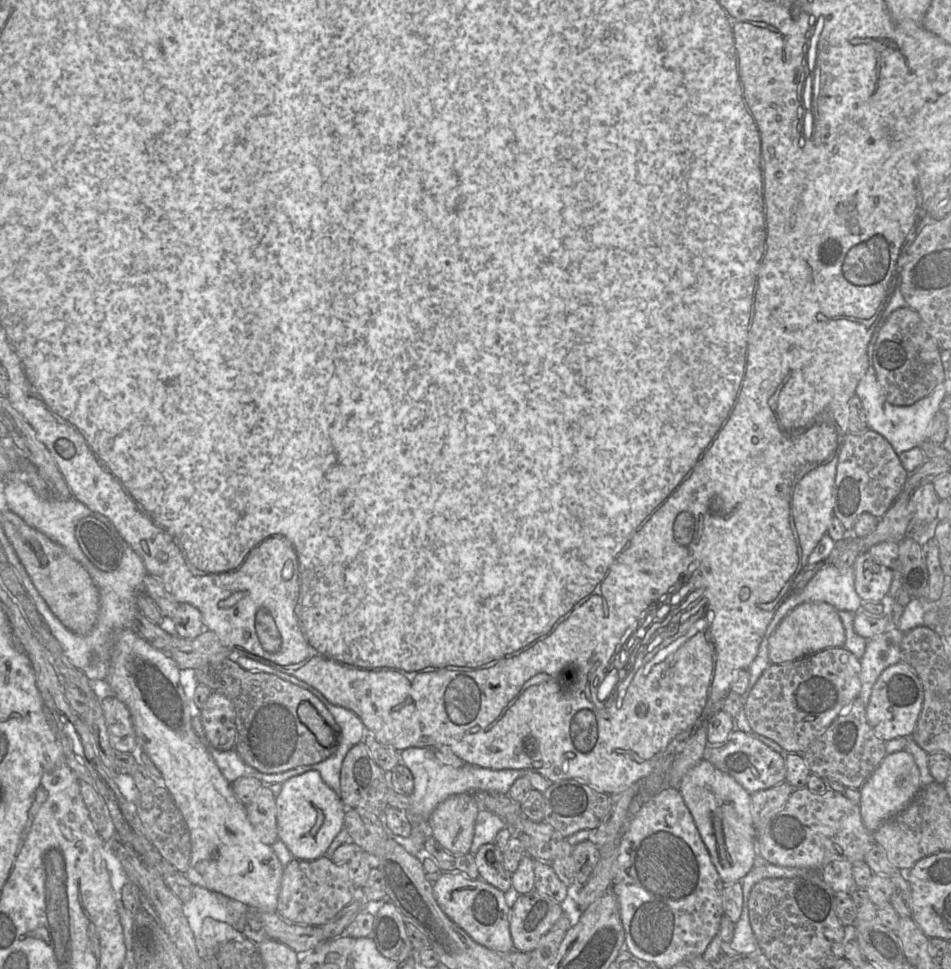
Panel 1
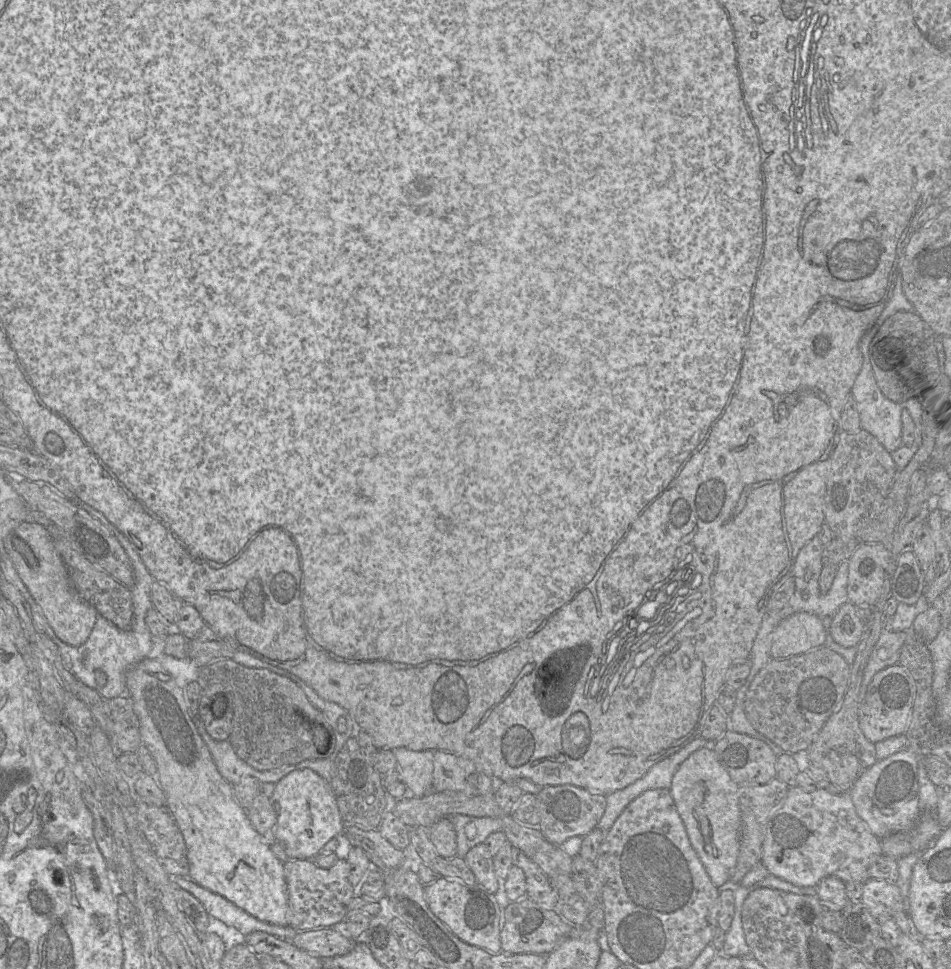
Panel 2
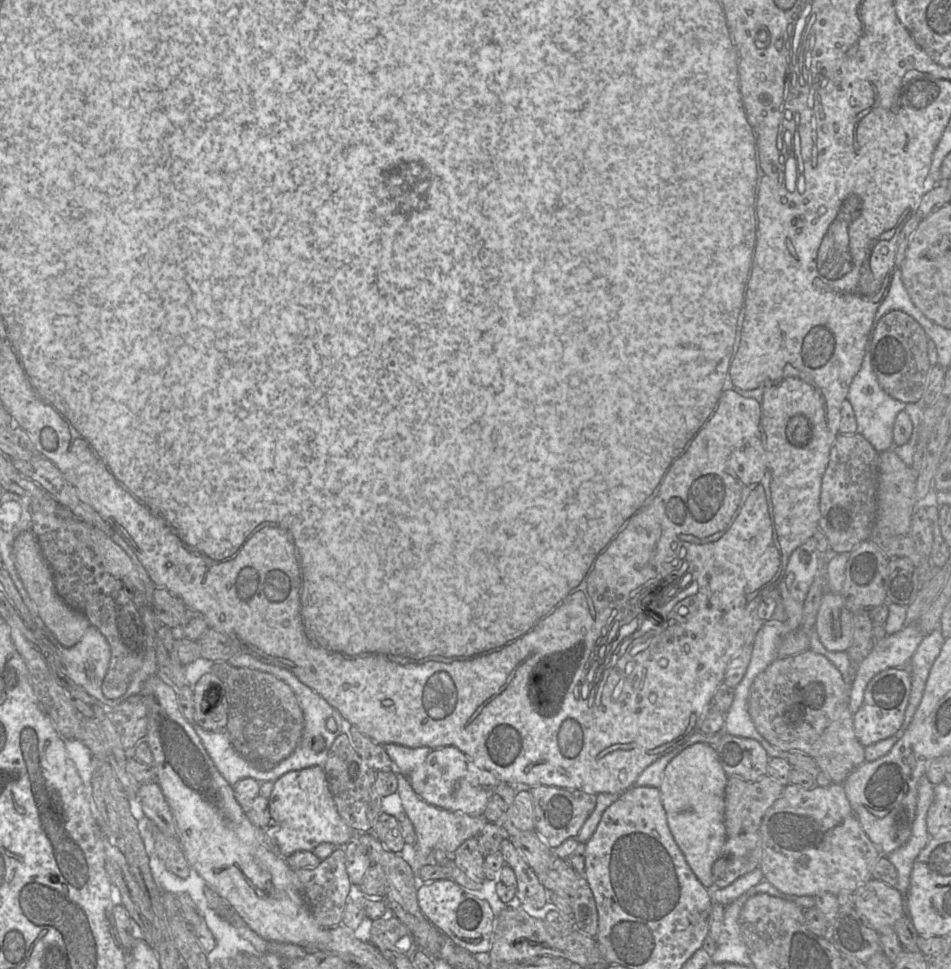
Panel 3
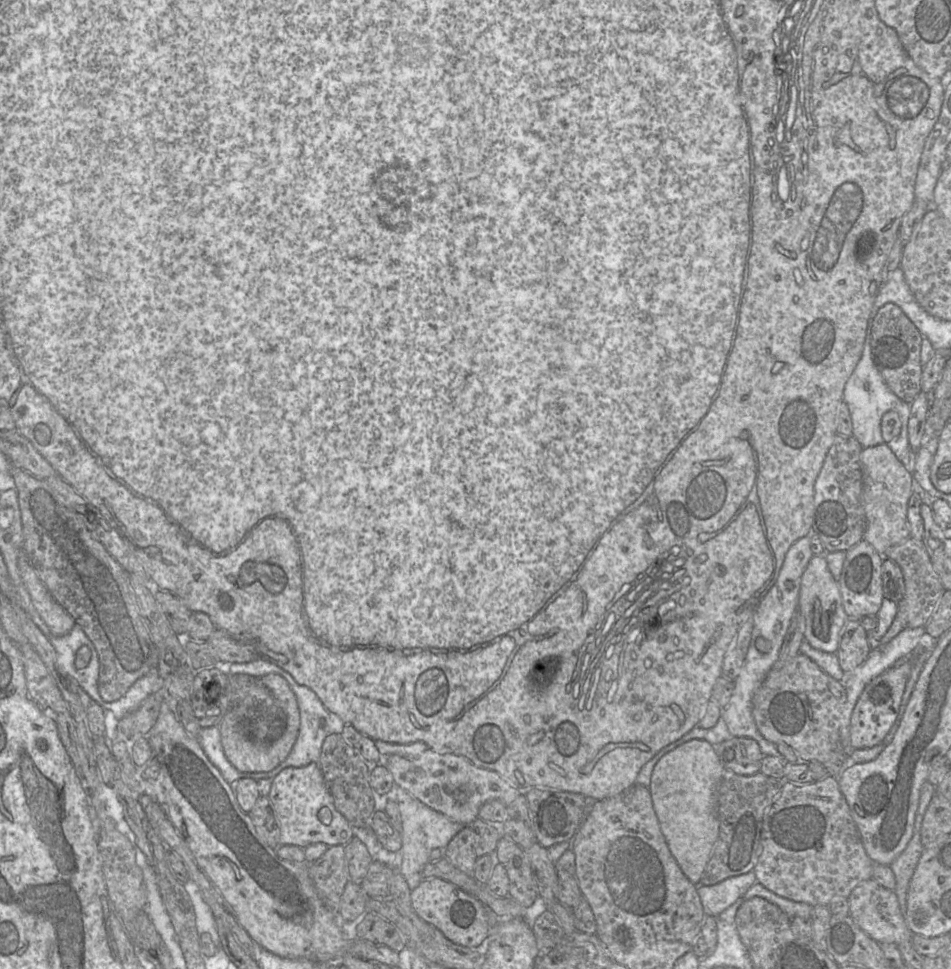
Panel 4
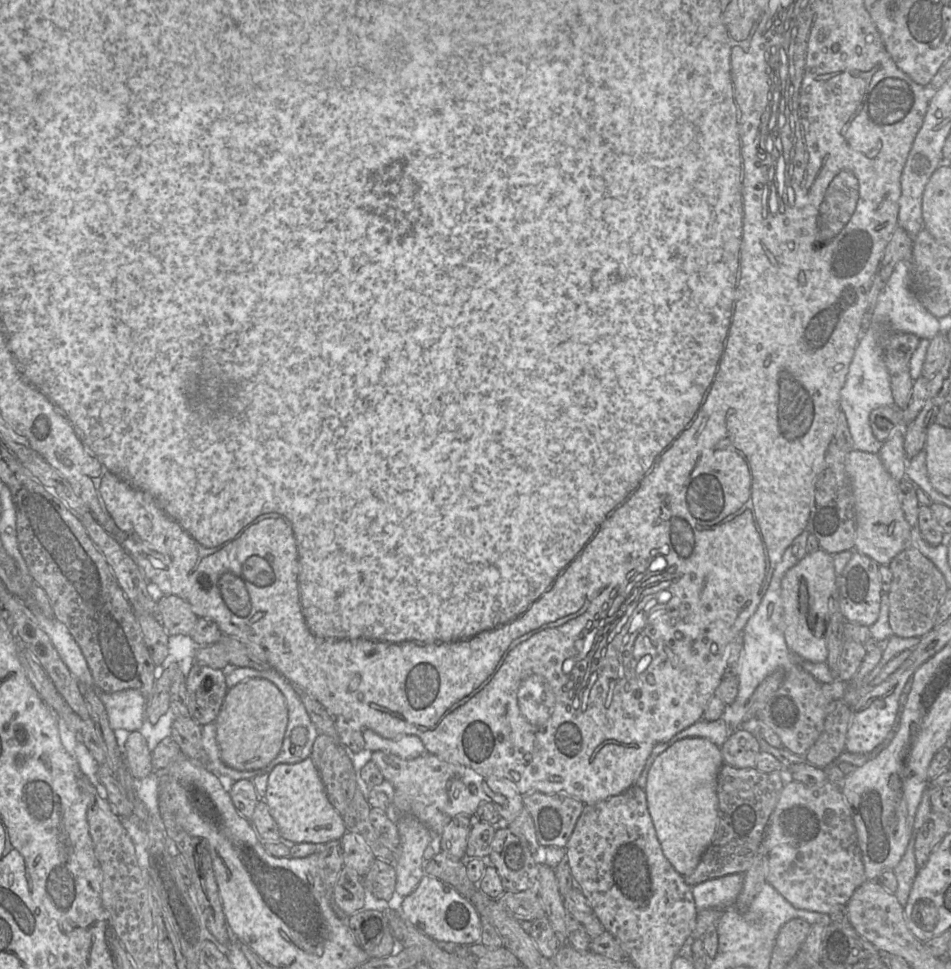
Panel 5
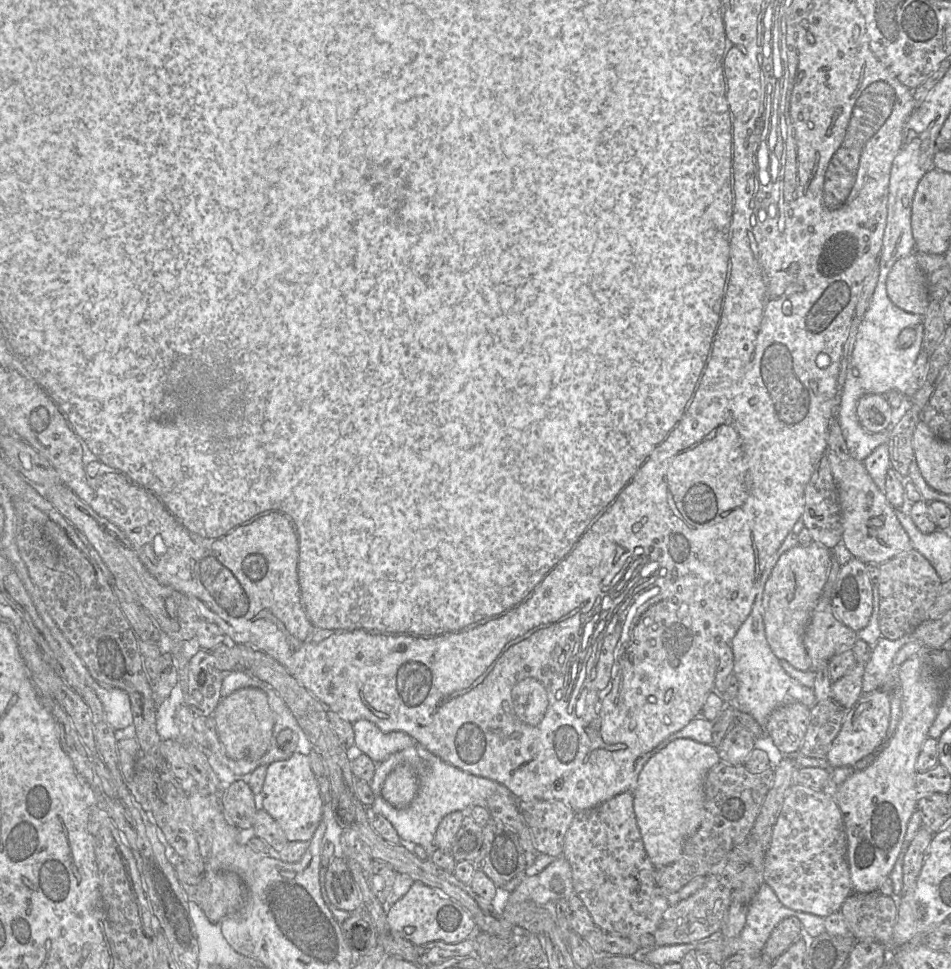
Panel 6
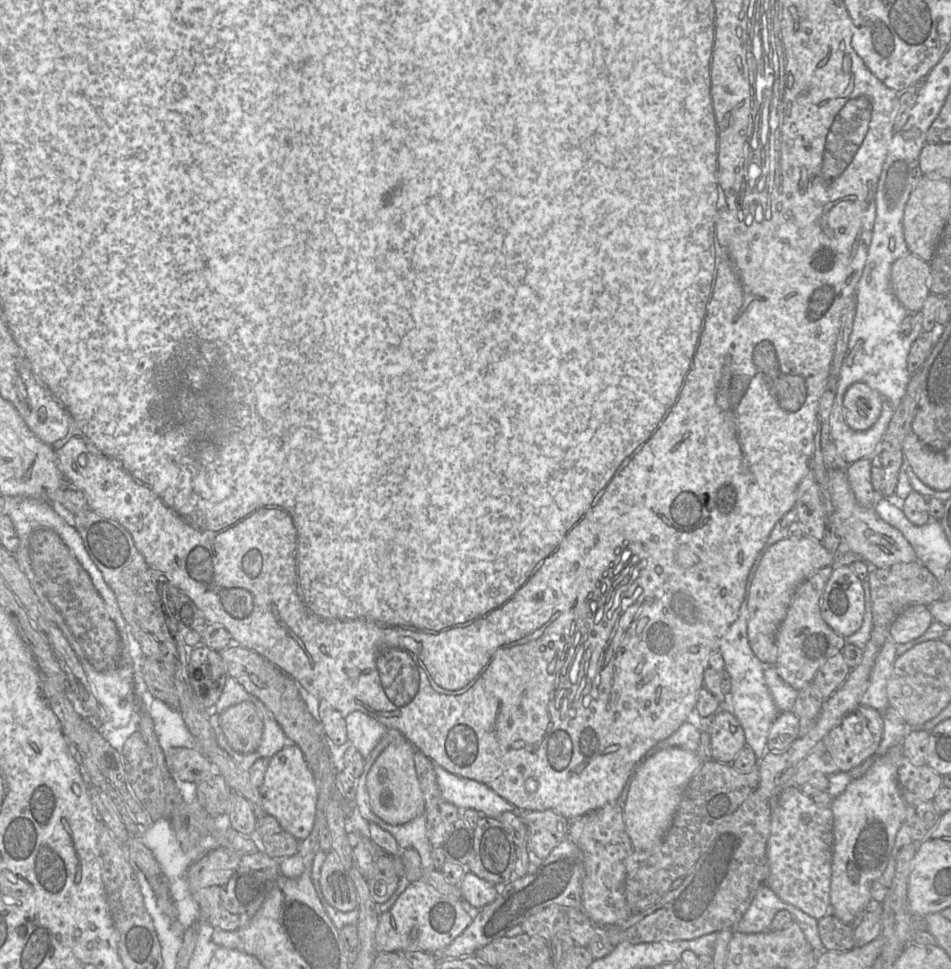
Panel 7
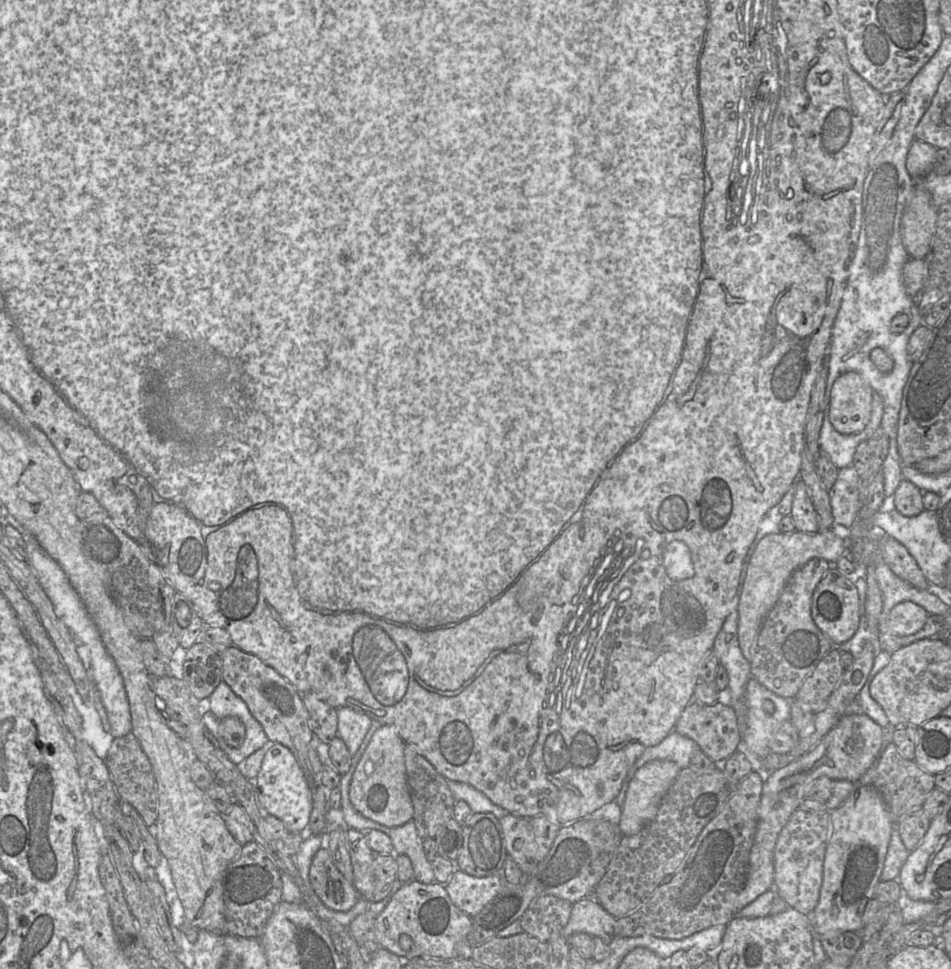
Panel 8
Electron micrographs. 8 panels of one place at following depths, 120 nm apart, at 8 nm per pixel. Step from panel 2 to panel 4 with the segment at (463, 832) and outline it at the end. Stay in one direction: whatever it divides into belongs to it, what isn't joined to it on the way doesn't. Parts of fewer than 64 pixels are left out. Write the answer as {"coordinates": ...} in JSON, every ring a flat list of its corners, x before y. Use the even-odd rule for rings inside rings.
{"coordinates":[[398,786,396,803,402,817,401,866,399,872,406,880,409,889,416,889,424,879,423,871,429,863,429,856,434,849,445,849,451,839,463,828,462,824,450,820,440,812,428,807]]}

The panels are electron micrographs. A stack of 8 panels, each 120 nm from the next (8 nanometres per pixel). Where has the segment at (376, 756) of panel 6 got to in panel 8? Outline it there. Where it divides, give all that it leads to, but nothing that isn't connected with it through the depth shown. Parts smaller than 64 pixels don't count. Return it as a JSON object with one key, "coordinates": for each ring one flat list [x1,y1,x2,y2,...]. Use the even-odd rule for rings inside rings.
{"coordinates":[[350,707,337,709,337,736,343,739,351,756,355,755,372,725,372,718]]}

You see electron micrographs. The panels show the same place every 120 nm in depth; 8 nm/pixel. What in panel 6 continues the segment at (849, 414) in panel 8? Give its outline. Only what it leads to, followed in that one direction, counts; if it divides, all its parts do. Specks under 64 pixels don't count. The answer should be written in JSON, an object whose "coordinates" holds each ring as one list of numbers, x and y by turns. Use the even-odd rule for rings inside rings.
{"coordinates":[[865,394,858,400,856,413,865,430,878,433,890,426,892,410,886,396]]}

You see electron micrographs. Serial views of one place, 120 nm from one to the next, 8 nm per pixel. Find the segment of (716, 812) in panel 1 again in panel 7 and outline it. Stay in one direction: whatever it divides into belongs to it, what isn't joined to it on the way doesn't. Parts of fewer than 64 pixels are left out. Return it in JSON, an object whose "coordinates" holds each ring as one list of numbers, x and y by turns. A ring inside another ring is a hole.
{"coordinates":[[679,747,662,749,640,763,623,806,624,823,634,850,650,850,660,843,672,824,684,790,702,764,696,753]]}

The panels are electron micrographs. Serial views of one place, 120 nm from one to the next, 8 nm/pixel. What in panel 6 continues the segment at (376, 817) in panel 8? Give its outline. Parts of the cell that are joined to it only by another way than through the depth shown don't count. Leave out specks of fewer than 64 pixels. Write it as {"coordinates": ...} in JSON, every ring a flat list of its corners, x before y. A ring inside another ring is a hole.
{"coordinates":[[410,764,396,766,387,776,381,789,382,797,396,808,408,806,419,790,419,779]]}

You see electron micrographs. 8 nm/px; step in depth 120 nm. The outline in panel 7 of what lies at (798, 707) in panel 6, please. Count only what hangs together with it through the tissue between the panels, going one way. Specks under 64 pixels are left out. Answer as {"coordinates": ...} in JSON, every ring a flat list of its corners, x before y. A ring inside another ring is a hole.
{"coordinates":[[791,710,781,712,771,725,767,748,771,753,787,750,799,736,800,718]]}

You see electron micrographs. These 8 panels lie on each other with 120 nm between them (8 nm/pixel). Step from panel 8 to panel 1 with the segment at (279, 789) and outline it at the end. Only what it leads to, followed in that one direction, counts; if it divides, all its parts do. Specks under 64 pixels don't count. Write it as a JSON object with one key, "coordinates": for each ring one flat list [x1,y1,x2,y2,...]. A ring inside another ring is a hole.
{"coordinates":[[315,770,293,776,282,783,276,797,278,840,282,841,294,859,316,860,325,855,328,847,342,830,346,807]]}

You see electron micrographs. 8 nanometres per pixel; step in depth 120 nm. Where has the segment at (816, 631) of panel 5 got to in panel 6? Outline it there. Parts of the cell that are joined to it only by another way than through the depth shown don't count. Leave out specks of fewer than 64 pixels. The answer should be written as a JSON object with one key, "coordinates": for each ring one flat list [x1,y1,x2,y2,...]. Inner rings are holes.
{"coordinates":[[816,542,808,546,797,545,779,558,764,586,762,604,767,641,777,658,801,671,808,671,812,666,803,636,823,594,830,566,831,550,824,545]]}

